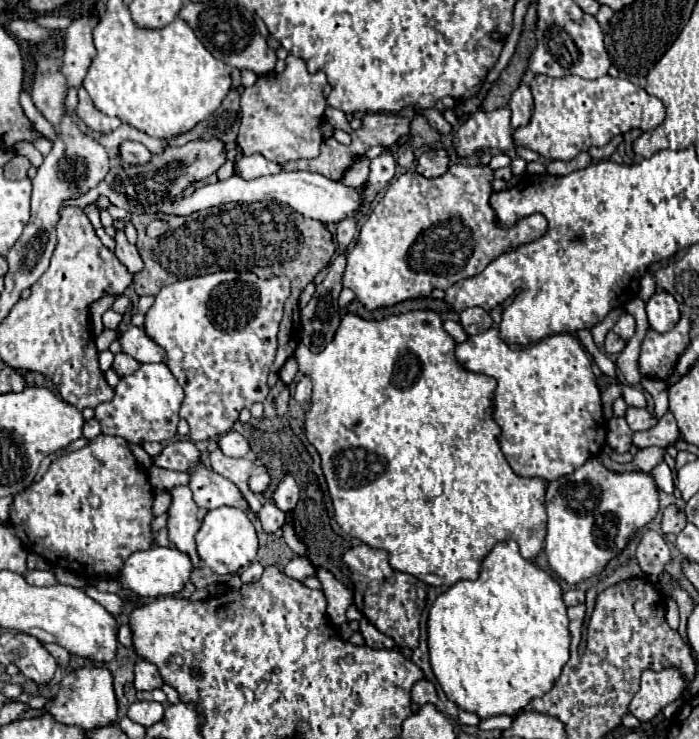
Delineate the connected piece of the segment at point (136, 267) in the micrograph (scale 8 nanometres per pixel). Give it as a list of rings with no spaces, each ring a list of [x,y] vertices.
[[[117,233],[115,243],[117,243],[117,253],[115,255],[127,267],[127,271],[143,271],[141,255],[139,255],[139,251],[133,245],[127,243],[125,233]]]

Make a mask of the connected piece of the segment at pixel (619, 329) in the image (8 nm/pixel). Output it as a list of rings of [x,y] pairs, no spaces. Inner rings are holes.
[[[623,315],[619,321],[617,321],[617,325],[613,327],[613,331],[621,337],[621,335],[633,335],[635,333],[635,319],[633,319],[633,315]]]

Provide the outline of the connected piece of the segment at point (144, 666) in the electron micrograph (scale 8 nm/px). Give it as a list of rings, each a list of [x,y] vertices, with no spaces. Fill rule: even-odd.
[[[139,661],[135,665],[135,689],[141,689],[141,691],[153,691],[153,689],[159,689],[163,687],[163,679],[157,671],[157,667],[149,661]]]

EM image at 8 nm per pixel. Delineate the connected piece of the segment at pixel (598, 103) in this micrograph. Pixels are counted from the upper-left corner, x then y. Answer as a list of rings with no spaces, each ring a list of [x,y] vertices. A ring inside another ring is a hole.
[[[535,75],[529,89],[535,101],[533,117],[527,127],[515,129],[513,139],[515,145],[529,147],[543,159],[551,161],[571,161],[577,153],[587,151],[589,147],[603,147],[615,135],[623,135],[631,129],[653,131],[665,119],[665,107],[657,97],[635,87],[627,79],[615,79],[611,75],[603,75],[593,81],[577,75],[559,79]]]

